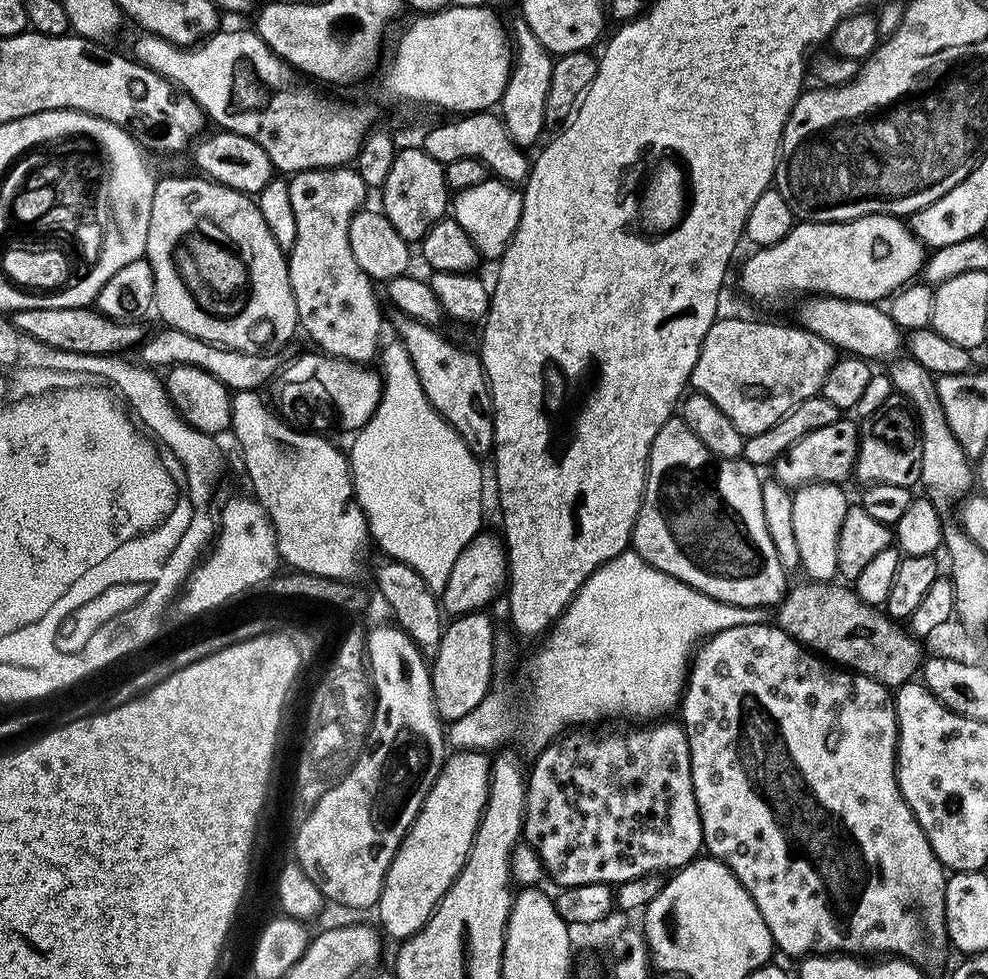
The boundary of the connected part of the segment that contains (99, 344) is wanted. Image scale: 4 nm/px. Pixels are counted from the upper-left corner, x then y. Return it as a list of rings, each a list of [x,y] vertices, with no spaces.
[[[91,307],[22,310],[11,313],[10,321],[19,331],[48,347],[81,352],[82,355],[124,354],[127,348],[135,349],[146,336],[146,332],[139,328],[139,323],[111,320]]]

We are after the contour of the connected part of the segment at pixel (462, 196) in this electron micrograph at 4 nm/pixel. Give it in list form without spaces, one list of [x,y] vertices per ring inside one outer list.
[[[490,178],[486,182],[478,182],[478,186],[455,193],[450,200],[450,216],[458,222],[458,226],[462,226],[462,230],[466,230],[477,253],[483,259],[485,256],[491,262],[496,262],[506,250],[510,238],[514,238],[514,230],[518,230],[523,201],[524,194],[519,187]]]

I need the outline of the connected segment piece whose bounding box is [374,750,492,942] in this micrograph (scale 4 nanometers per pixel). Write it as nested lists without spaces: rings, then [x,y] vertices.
[[[456,750],[445,759],[444,768],[438,774],[430,794],[426,794],[426,802],[422,810],[405,834],[404,841],[398,846],[388,867],[380,902],[374,909],[375,915],[380,915],[379,927],[385,937],[393,936],[396,942],[403,942],[418,930],[422,930],[424,923],[432,917],[436,904],[458,878],[488,801],[488,784],[492,780],[492,766],[489,757],[484,756],[487,755],[480,750]]]

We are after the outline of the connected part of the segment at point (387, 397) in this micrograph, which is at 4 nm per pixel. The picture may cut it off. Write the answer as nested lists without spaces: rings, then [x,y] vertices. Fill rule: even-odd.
[[[392,338],[389,344],[385,343],[378,353],[378,368],[382,373],[384,382],[384,392],[380,395],[380,405],[376,407],[376,412],[362,426],[360,431],[355,433],[350,451],[350,467],[352,469],[352,491],[356,501],[360,503],[360,509],[364,511],[364,517],[368,523],[368,535],[385,553],[385,557],[398,560],[408,567],[412,567],[422,576],[422,581],[435,594],[439,594],[446,586],[446,578],[450,578],[450,569],[454,567],[454,562],[458,559],[458,554],[470,543],[481,531],[480,519],[484,516],[484,472],[480,469],[477,453],[471,452],[466,446],[466,442],[441,418],[434,410],[430,398],[426,398],[426,390],[422,390],[422,382],[418,382],[418,370],[414,370],[414,362],[410,360],[410,354],[406,352],[406,346],[399,338]]]

